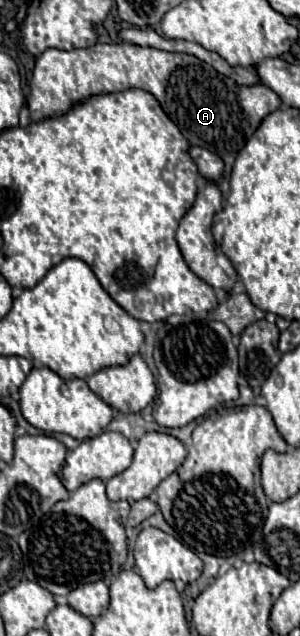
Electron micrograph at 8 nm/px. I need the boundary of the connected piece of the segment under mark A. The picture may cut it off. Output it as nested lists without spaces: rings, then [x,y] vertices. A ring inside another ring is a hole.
[[[93,44],[89,48],[75,50],[45,50],[33,70],[31,94],[27,100],[33,120],[45,120],[51,116],[65,114],[73,104],[93,96],[119,92],[127,88],[141,88],[151,92],[165,114],[177,124],[181,134],[193,144],[219,154],[225,162],[225,172],[229,172],[235,154],[245,146],[247,138],[255,132],[255,126],[281,106],[281,98],[263,84],[239,86],[229,76],[219,74],[213,66],[191,54],[165,52],[157,48],[141,48],[131,44],[131,58],[125,54],[123,44]],[[223,90],[223,102],[221,102]]]

